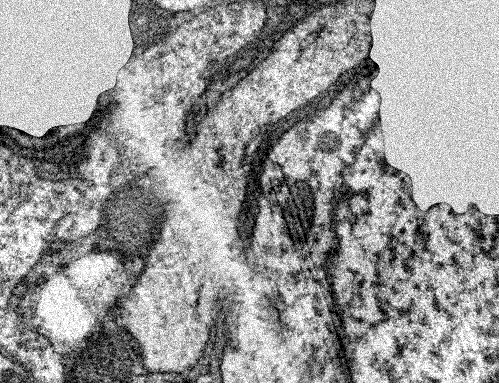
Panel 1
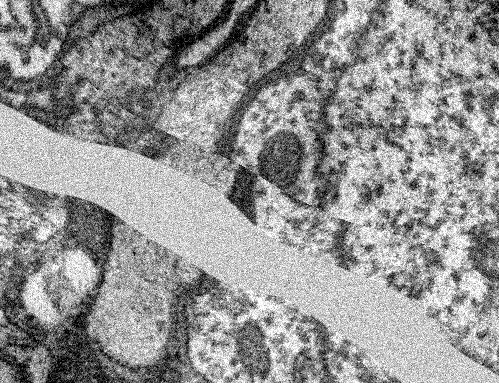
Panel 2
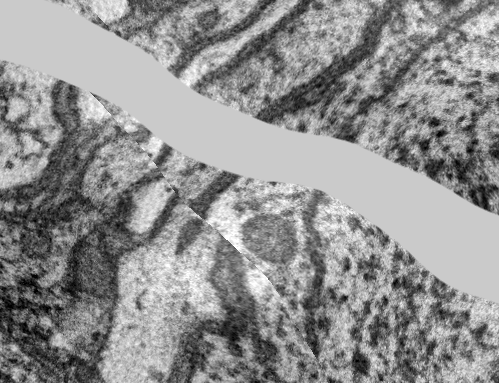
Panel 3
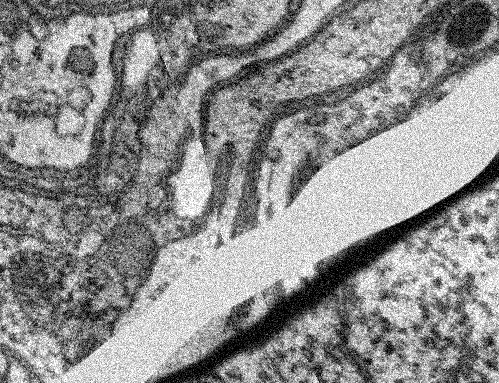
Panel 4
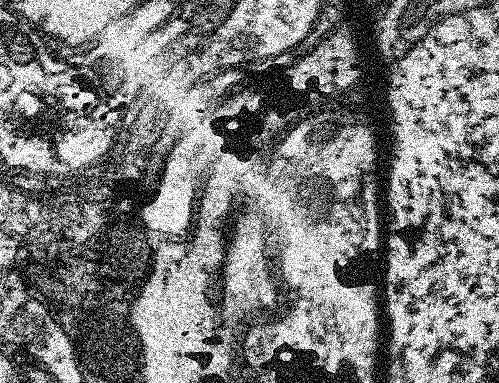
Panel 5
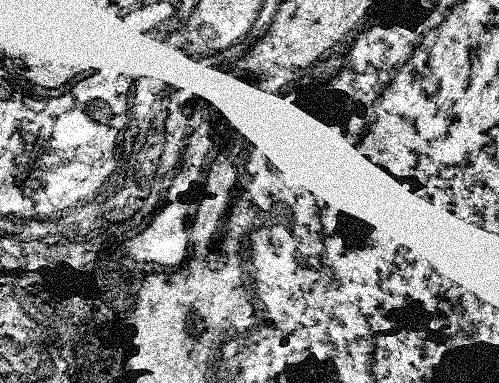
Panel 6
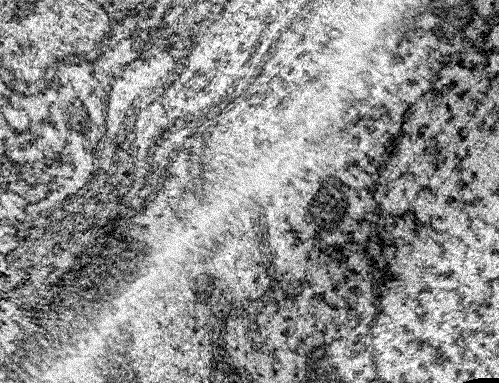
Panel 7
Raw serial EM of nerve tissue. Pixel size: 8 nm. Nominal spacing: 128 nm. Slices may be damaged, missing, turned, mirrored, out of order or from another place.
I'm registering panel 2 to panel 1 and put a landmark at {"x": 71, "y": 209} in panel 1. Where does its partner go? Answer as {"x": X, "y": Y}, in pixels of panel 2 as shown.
{"x": 33, "y": 201}

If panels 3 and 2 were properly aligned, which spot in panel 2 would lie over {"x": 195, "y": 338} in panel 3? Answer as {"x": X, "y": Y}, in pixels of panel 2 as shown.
{"x": 185, "y": 307}

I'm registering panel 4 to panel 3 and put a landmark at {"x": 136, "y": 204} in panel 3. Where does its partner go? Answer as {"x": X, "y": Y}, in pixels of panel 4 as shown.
{"x": 187, "y": 176}

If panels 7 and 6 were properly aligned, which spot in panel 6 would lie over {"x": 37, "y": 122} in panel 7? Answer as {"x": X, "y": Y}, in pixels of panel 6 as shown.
{"x": 59, "y": 118}

